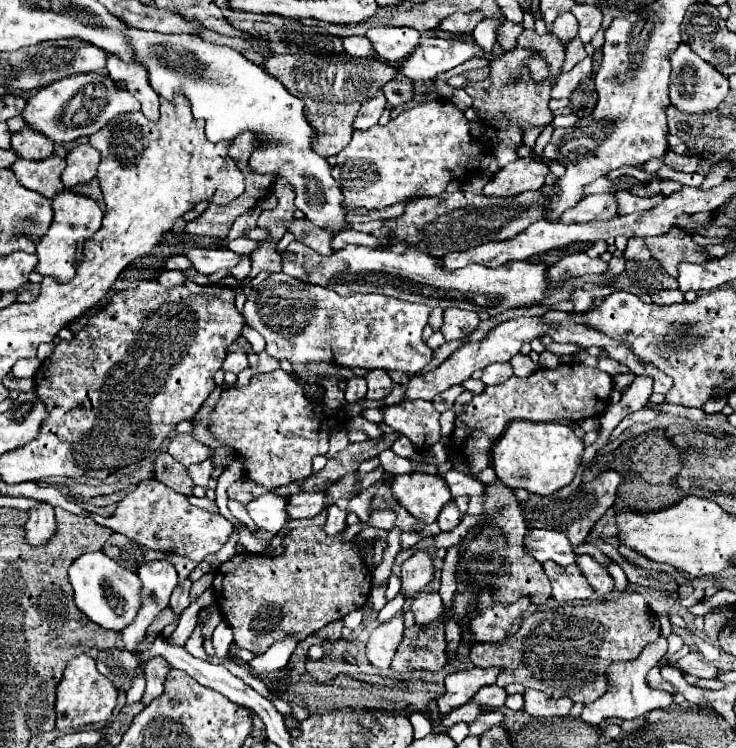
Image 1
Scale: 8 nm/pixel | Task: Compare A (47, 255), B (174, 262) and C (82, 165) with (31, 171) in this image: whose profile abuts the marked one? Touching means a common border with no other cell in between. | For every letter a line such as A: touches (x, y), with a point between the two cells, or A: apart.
A: touches (57, 194)
B: apart
C: touches (62, 173)

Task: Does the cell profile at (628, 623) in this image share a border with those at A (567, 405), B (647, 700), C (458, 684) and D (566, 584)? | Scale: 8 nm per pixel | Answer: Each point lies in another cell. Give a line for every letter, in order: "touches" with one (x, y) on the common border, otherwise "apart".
A: apart
B: touches (620, 661)
C: touches (488, 667)
D: touches (579, 602)

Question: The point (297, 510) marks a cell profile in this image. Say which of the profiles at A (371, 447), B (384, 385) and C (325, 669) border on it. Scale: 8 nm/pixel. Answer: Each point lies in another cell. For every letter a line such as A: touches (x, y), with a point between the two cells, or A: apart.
A: touches (305, 491)
B: apart
C: apart

